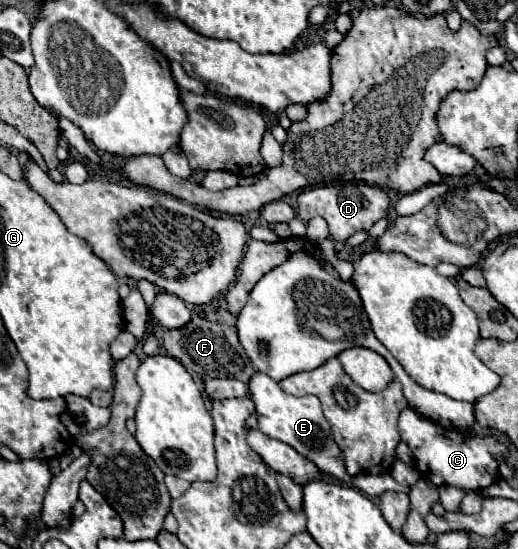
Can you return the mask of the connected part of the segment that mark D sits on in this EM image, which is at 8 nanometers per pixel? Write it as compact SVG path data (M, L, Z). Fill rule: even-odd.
M346 184L346 186L322 186L322 188L310 188L304 190L297 197L297 215L308 222L316 216L322 216L328 222L330 238L336 242L346 242L352 234L358 230L370 230L380 218L388 214L390 208L390 196L386 190L370 184Z

